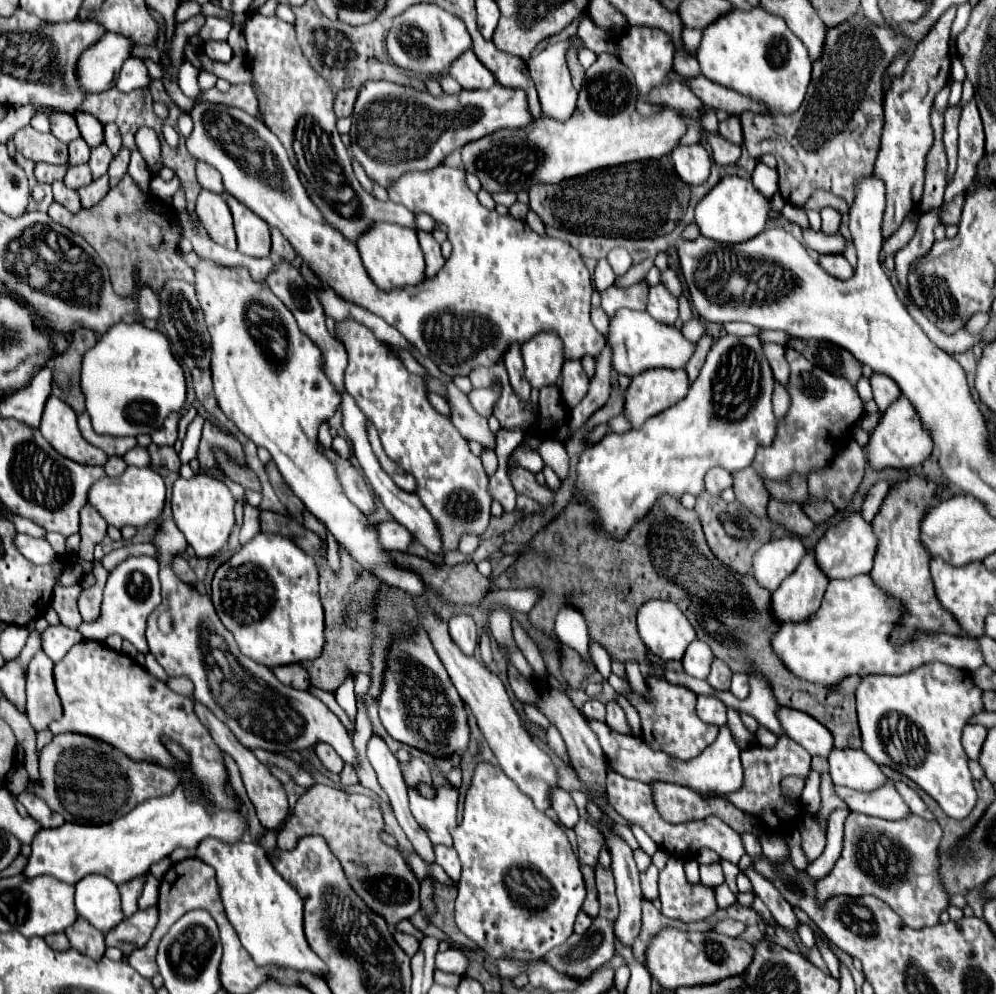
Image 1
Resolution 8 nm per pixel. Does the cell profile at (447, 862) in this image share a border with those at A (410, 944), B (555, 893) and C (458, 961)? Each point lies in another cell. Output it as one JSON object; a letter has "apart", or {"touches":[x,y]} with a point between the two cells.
{"A":"apart","B":{"touches":[459,862]},"C":"apart"}

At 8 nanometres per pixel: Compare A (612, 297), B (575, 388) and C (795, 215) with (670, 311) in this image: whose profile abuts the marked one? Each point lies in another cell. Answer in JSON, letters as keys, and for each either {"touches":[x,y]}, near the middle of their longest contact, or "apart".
{"A":{"touches":[647,298]},"B":"apart","C":"apart"}

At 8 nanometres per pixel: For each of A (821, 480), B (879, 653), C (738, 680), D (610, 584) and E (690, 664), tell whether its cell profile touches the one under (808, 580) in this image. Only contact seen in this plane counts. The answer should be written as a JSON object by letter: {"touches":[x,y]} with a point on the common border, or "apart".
{"A":"apart","B":{"touches":[813,613]},"C":"apart","D":{"touches":[770,612]},"E":"apart"}

